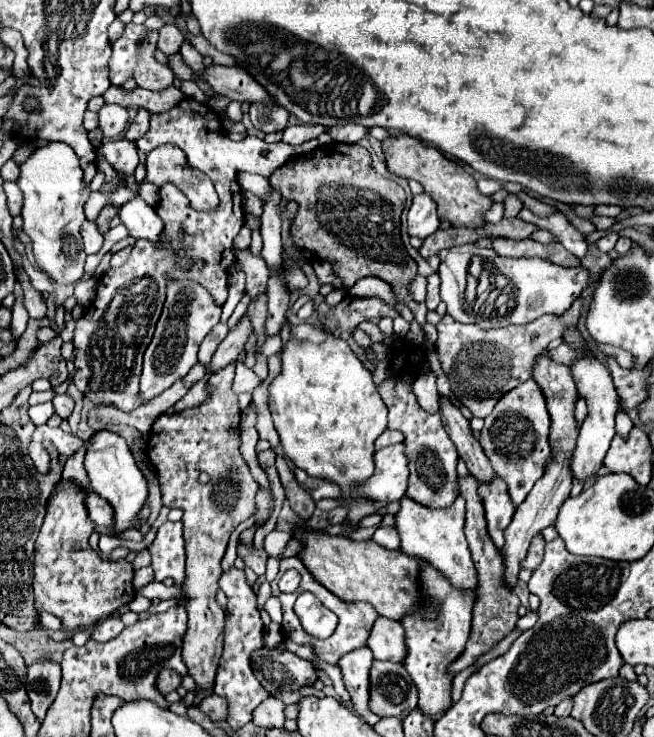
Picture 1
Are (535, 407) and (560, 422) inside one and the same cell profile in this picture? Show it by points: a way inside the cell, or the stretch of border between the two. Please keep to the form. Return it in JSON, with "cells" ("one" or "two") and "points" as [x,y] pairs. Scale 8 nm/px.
{"cells":"two","points":[[527,495],[535,486],[535,483],[543,476],[545,467],[551,458],[549,443],[550,415],[546,406],[545,396],[537,382],[532,378]]}

